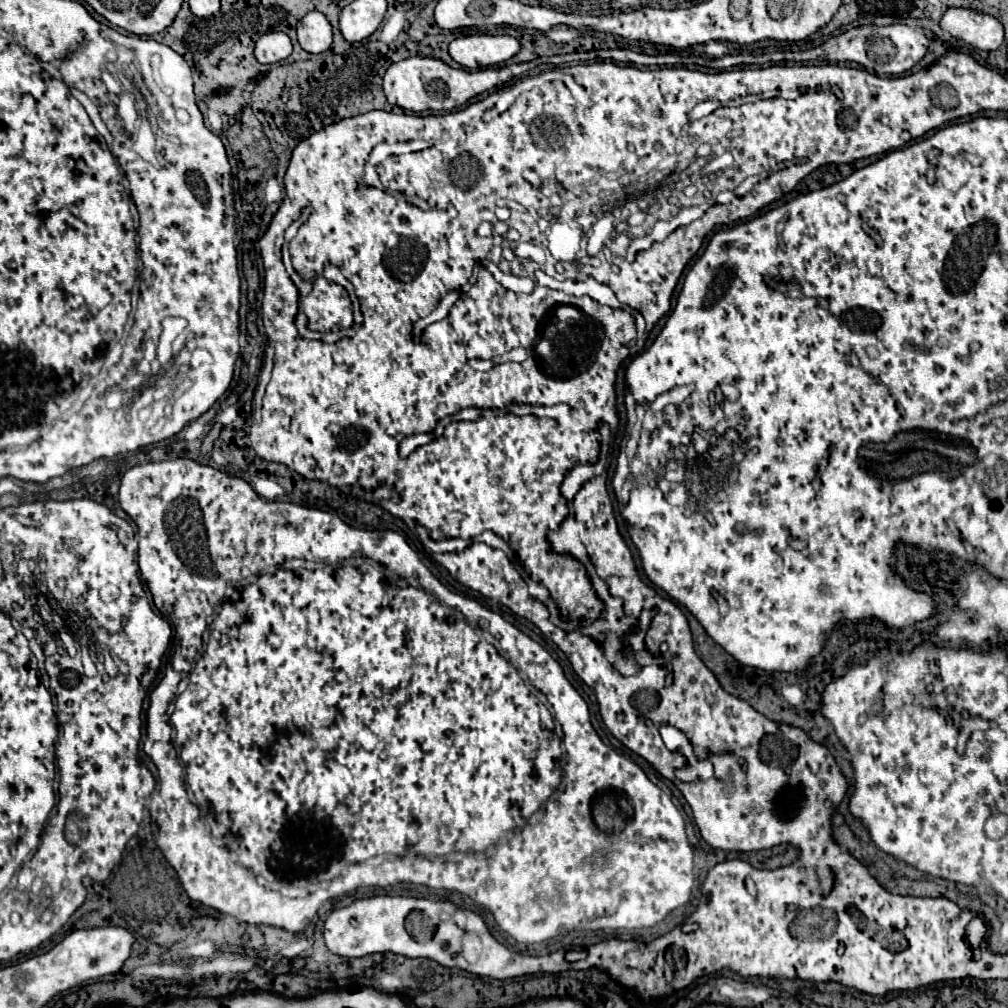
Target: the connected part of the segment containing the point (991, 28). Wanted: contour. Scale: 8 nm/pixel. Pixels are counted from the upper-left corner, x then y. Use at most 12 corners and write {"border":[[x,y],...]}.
{"border":[[948,9],[940,27],[982,51],[1004,43],[1004,25],[972,9]]}

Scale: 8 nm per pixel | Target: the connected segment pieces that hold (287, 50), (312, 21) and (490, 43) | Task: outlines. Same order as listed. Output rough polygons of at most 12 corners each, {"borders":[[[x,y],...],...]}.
{"borders":[[[266,33],[256,41],[260,63],[278,63],[292,53],[286,33]],[[310,11],[296,27],[308,53],[332,45],[332,27],[320,11]],[[468,35],[450,57],[468,69],[492,67],[520,51],[510,35]]]}

